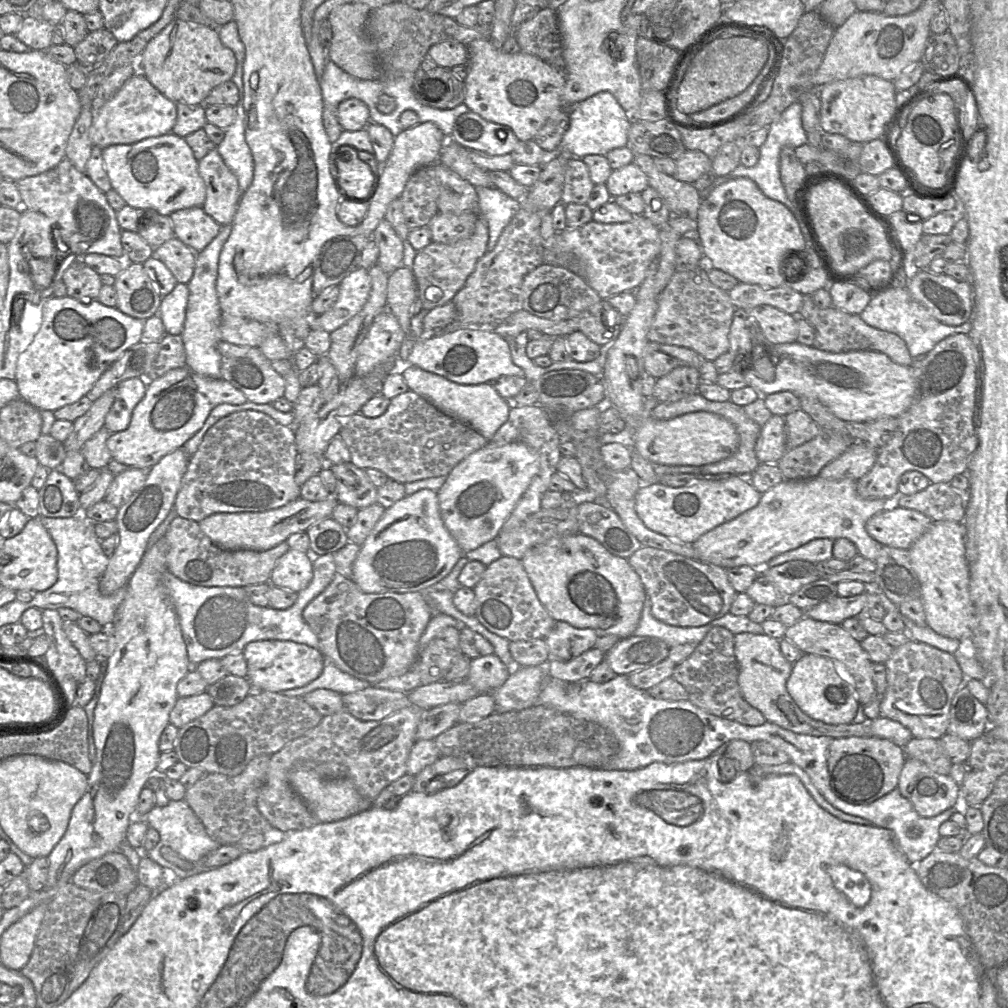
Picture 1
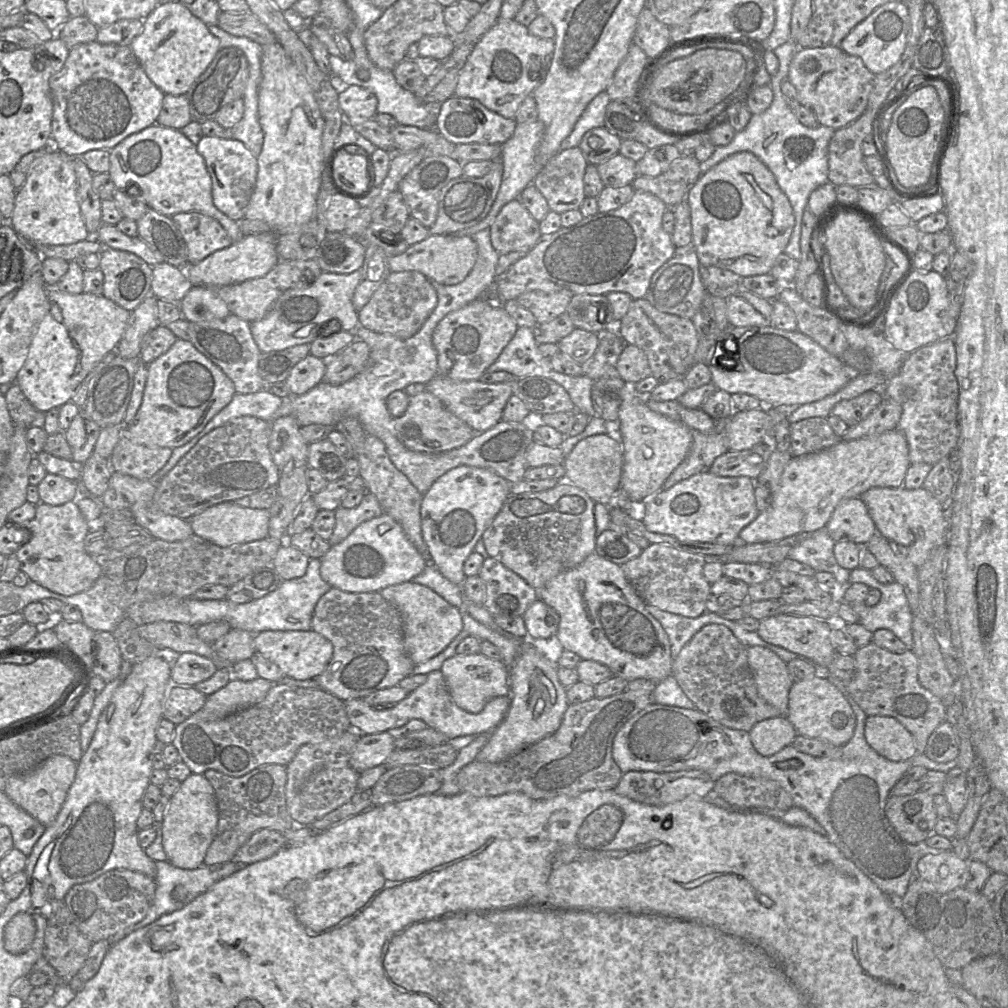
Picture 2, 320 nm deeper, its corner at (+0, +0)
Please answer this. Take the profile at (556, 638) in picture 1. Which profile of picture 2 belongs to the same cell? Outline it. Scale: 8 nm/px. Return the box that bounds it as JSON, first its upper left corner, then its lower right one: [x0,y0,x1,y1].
[522,597,559,639]

